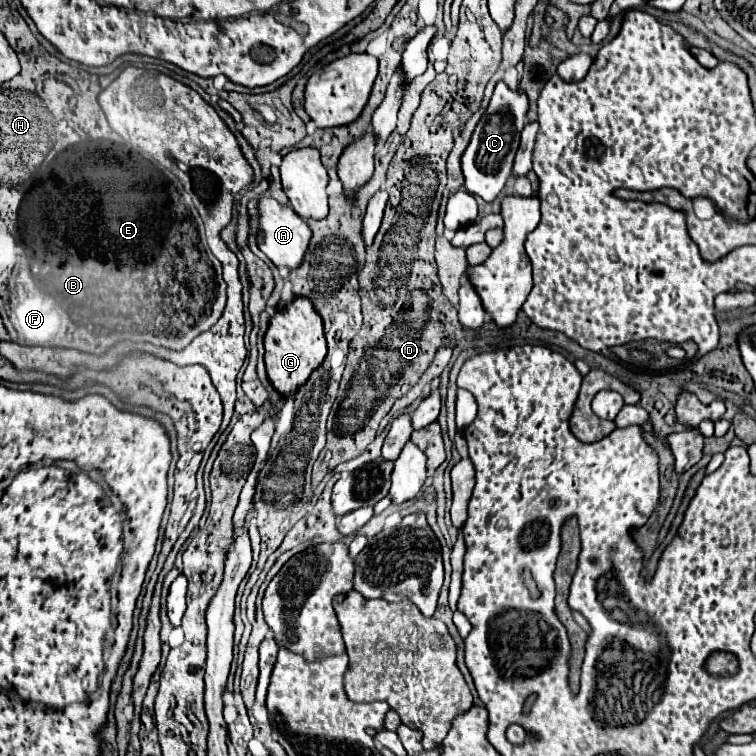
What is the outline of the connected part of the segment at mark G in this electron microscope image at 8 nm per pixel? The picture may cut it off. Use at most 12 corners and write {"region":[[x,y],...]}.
{"region":[[308,297],[270,317],[268,379],[288,395],[326,357]]}

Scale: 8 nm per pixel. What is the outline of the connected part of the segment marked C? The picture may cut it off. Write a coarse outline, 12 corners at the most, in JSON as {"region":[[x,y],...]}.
{"region":[[502,81],[462,155],[492,203],[512,175],[528,97]]}

